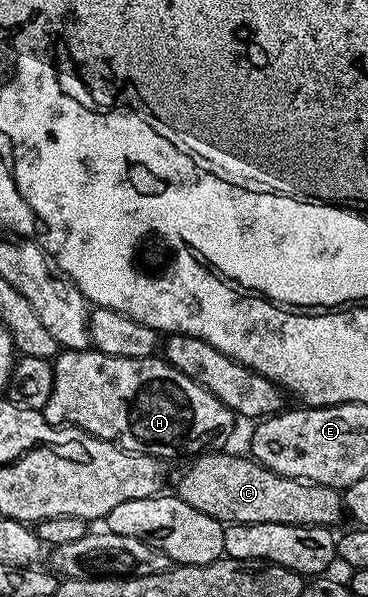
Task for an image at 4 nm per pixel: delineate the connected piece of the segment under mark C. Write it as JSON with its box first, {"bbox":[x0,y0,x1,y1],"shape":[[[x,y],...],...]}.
{"bbox":[175,453,343,528],"shape":[[[202,453],[192,460],[193,463],[181,475],[175,494],[187,501],[199,513],[215,517],[223,525],[231,523],[274,523],[275,525],[299,525],[300,527],[336,528],[336,523],[343,519],[343,495],[336,487],[306,483],[304,479],[292,479],[276,475],[252,457],[241,455],[221,455],[225,453]]]}

